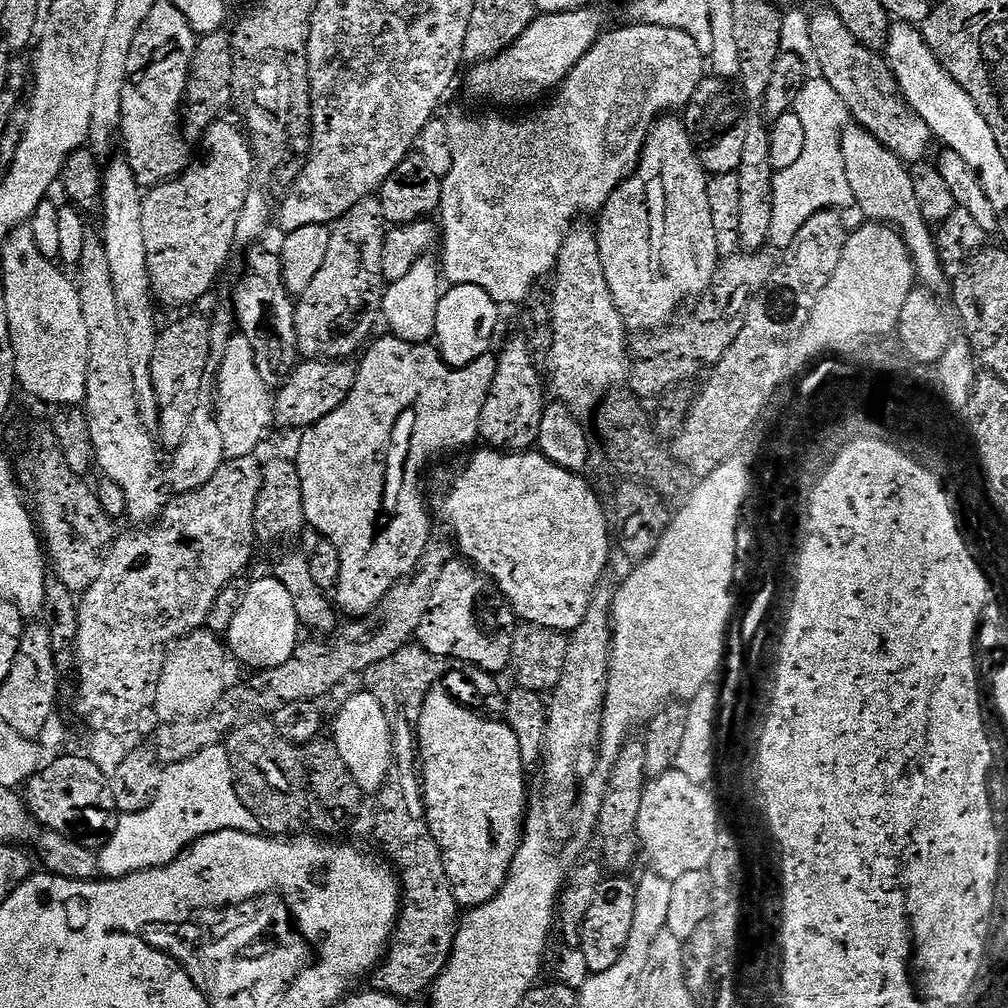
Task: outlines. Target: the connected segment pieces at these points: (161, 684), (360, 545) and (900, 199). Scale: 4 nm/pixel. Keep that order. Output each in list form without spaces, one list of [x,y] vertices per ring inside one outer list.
[[[197,630],[177,640],[162,666],[162,678],[158,682],[154,705],[157,721],[173,724],[175,720],[196,720],[208,712],[215,712],[226,691],[224,656],[225,645],[221,637],[213,632]]]
[[[391,334],[375,340],[365,349],[362,362],[357,365],[354,389],[334,410],[334,414],[326,414],[322,422],[318,422],[314,427],[307,429],[301,438],[301,448],[295,466],[302,482],[302,502],[304,503],[305,518],[309,525],[316,527],[323,539],[328,540],[338,550],[338,558],[342,558],[342,574],[340,581],[336,583],[334,589],[334,600],[341,613],[349,612],[347,615],[352,618],[365,616],[367,612],[373,612],[382,602],[382,598],[390,591],[395,584],[407,579],[408,575],[416,571],[416,566],[426,546],[433,539],[432,520],[428,517],[428,508],[424,505],[424,494],[422,492],[422,476],[431,462],[432,458],[438,457],[446,452],[456,452],[462,450],[474,442],[477,443],[480,435],[480,422],[482,407],[485,405],[490,386],[493,384],[494,374],[497,372],[497,360],[493,353],[480,355],[474,362],[462,368],[452,368],[446,363],[439,349],[432,344],[416,344],[406,342]]]
[[[849,126],[840,138],[842,158],[846,162],[846,178],[850,178],[850,190],[855,207],[865,212],[872,222],[887,222],[895,226],[904,237],[908,251],[912,254],[914,276],[924,288],[937,290],[944,284],[945,261],[940,259],[940,249],[936,247],[933,229],[922,216],[914,194],[911,171],[903,160],[886,150],[865,128]]]

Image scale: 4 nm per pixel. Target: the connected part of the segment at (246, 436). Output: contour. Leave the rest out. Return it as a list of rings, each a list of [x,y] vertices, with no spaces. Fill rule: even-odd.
[[[242,334],[230,338],[226,356],[217,372],[215,408],[224,460],[253,455],[257,451],[255,448],[267,438],[268,431],[274,428],[276,407],[273,389],[268,388],[258,375],[258,366],[254,366],[254,352],[250,350],[250,340]]]

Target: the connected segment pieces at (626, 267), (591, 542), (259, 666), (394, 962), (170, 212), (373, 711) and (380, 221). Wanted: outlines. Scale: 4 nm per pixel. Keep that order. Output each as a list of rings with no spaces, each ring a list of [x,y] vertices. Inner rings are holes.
[[[665,114],[657,119],[648,132],[648,141],[644,144],[644,153],[640,156],[639,168],[628,179],[620,183],[618,190],[614,190],[614,194],[610,194],[606,206],[599,213],[600,228],[597,227],[595,229],[595,234],[596,241],[600,247],[600,253],[602,254],[602,266],[606,270],[606,282],[610,286],[610,294],[622,314],[624,323],[629,329],[644,331],[667,325],[675,317],[672,315],[679,310],[680,303],[687,296],[692,296],[695,292],[696,296],[703,293],[705,289],[710,288],[720,251],[718,250],[718,242],[714,238],[714,222],[710,219],[710,202],[706,198],[708,181],[709,177],[706,175],[704,169],[701,168],[696,151],[692,148],[692,139],[688,137],[688,131],[684,129],[683,119],[676,114]]]
[[[483,450],[484,452],[476,452],[473,454],[472,457],[468,460],[468,465],[465,466],[464,469],[461,470],[460,473],[457,474],[456,477],[452,480],[452,485],[448,488],[448,493],[445,494],[444,497],[440,500],[440,508],[442,511],[444,511],[444,520],[446,523],[448,523],[448,528],[450,531],[453,532],[454,535],[456,535],[456,540],[454,539],[455,547],[458,549],[459,555],[463,557],[467,563],[471,564],[473,568],[476,569],[477,572],[483,574],[493,585],[496,584],[498,587],[500,587],[500,592],[503,597],[503,599],[506,601],[509,608],[512,609],[513,613],[523,623],[526,624],[537,624],[538,626],[542,626],[543,628],[553,628],[555,632],[562,632],[565,634],[571,634],[573,630],[577,628],[578,625],[582,622],[582,618],[586,614],[586,610],[590,605],[592,605],[592,596],[596,593],[597,588],[601,587],[602,581],[600,580],[604,576],[604,571],[608,568],[608,555],[611,554],[611,552],[614,552],[614,540],[612,537],[612,540],[610,537],[608,537],[608,520],[610,524],[610,516],[608,513],[608,516],[606,513],[604,513],[604,508],[602,505],[600,505],[600,500],[598,497],[596,497],[596,492],[594,489],[591,488],[590,485],[587,484],[586,481],[583,479],[585,478],[583,475],[577,474],[575,472],[568,472],[566,469],[559,468],[558,465],[552,463],[547,459],[547,457],[540,454],[539,451],[536,450],[529,450],[526,452],[502,452],[499,450]]]
[[[273,576],[254,581],[241,595],[240,604],[226,633],[226,644],[232,653],[251,670],[264,671],[282,666],[290,658],[300,638],[299,620],[294,611],[294,602],[286,586]]]
[[[420,842],[418,846],[414,846],[414,856],[402,858],[395,871],[398,873],[400,888],[406,890],[400,890],[400,914],[396,918],[396,927],[392,929],[387,954],[383,957],[382,963],[370,973],[371,987],[377,992],[388,992],[392,996],[417,998],[416,996],[422,995],[423,992],[425,995],[431,989],[448,964],[462,909],[454,898],[452,887],[446,878],[442,854],[438,846],[434,846],[434,842],[430,846],[428,842]]]
[[[251,147],[246,149],[244,154],[246,154],[246,162],[201,162],[199,158],[193,159],[179,176],[155,185],[145,193],[142,202],[142,238],[148,259],[148,277],[152,280],[152,294],[161,305],[164,303],[168,308],[184,308],[187,304],[198,303],[211,290],[212,283],[219,278],[220,271],[223,270],[224,263],[228,260],[228,255],[231,254],[232,250],[234,251],[235,226],[238,223],[238,216],[242,212],[242,206],[246,205],[248,192],[253,191],[254,188],[254,184],[252,184],[254,155]]]
[[[366,690],[359,691],[341,706],[330,736],[338,746],[338,754],[342,754],[342,762],[346,762],[350,774],[354,774],[354,782],[358,782],[361,793],[375,794],[385,787],[384,779],[387,776],[389,779],[394,768],[392,731],[378,698]]]
[[[369,198],[358,202],[342,218],[330,225],[330,247],[326,259],[322,261],[322,270],[310,282],[309,288],[295,301],[296,313],[296,350],[306,360],[346,360],[355,357],[355,352],[369,343],[372,331],[376,328],[376,320],[381,319],[382,305],[386,281],[382,274],[382,246],[386,225],[379,199]]]

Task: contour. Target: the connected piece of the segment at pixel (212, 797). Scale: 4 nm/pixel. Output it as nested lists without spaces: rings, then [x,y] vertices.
[[[216,744],[202,754],[194,754],[194,758],[186,758],[186,762],[167,765],[152,805],[141,812],[121,815],[114,834],[99,849],[100,873],[117,880],[130,872],[161,868],[187,852],[194,841],[222,830],[259,833],[260,827],[238,798],[227,747]]]

